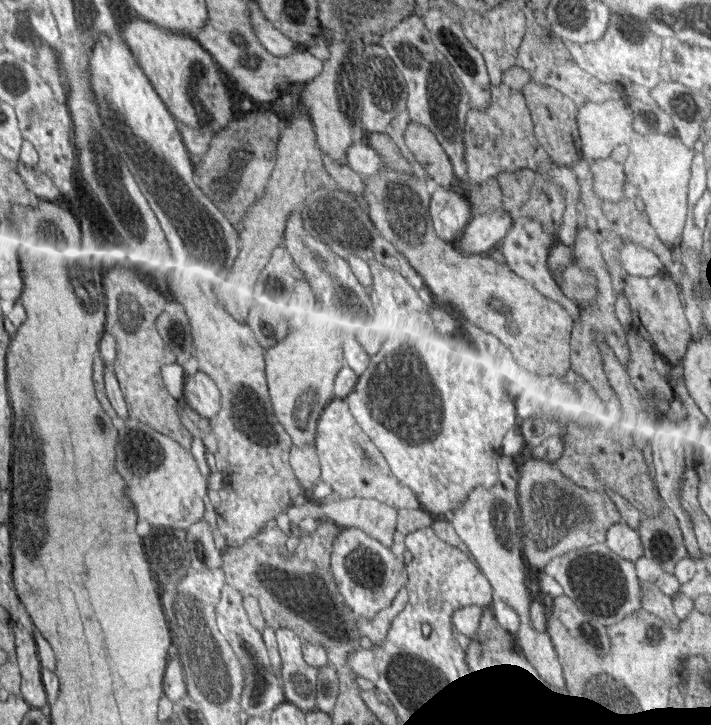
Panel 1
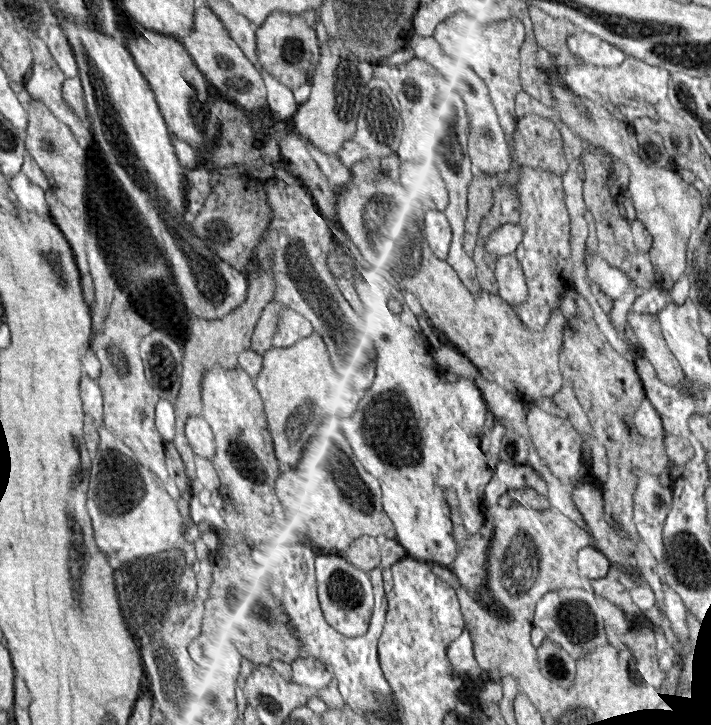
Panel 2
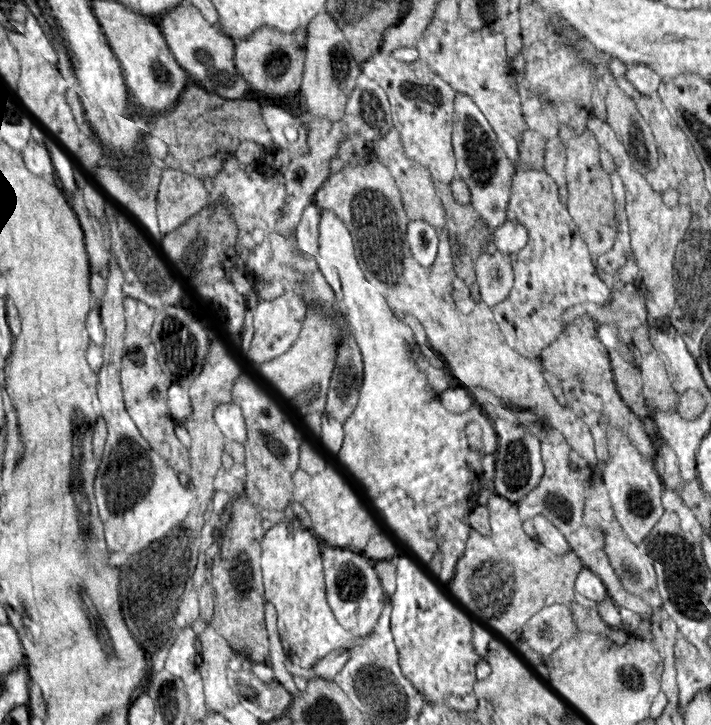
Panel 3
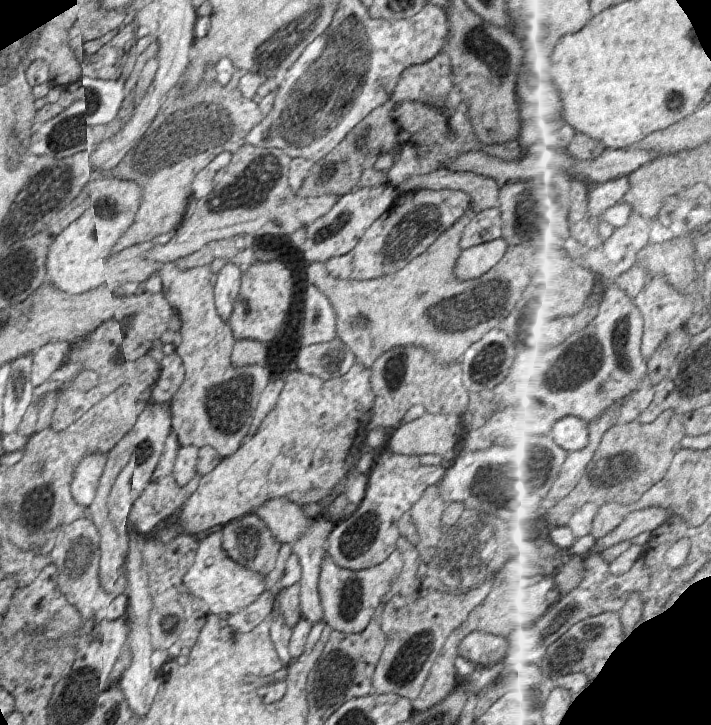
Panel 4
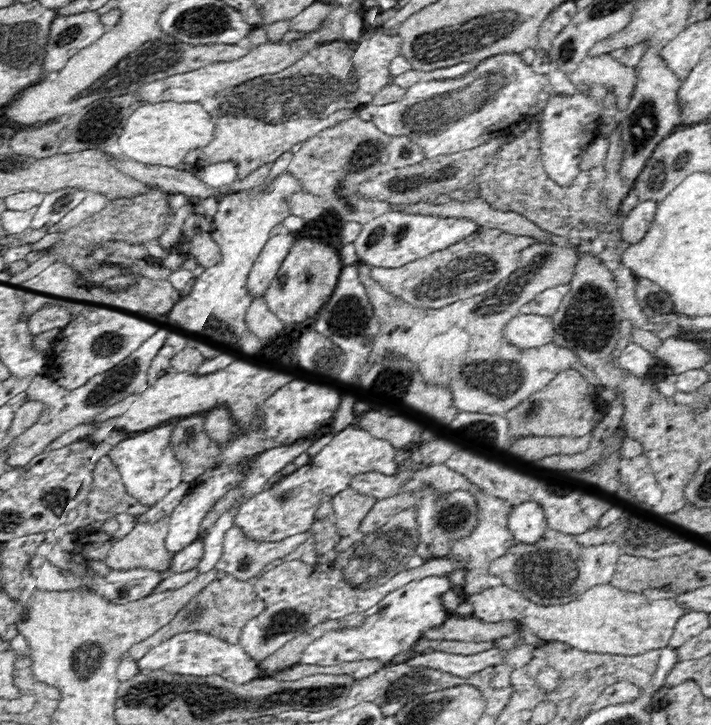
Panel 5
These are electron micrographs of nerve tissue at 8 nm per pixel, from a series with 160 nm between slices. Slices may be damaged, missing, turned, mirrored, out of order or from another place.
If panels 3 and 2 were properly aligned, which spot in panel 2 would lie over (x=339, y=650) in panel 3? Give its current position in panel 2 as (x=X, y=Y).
(x=333, y=651)

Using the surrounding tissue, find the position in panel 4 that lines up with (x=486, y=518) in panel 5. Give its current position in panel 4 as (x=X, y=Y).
(x=546, y=453)

